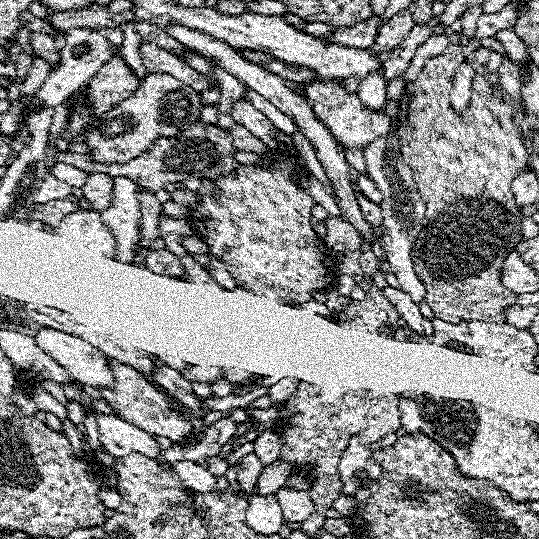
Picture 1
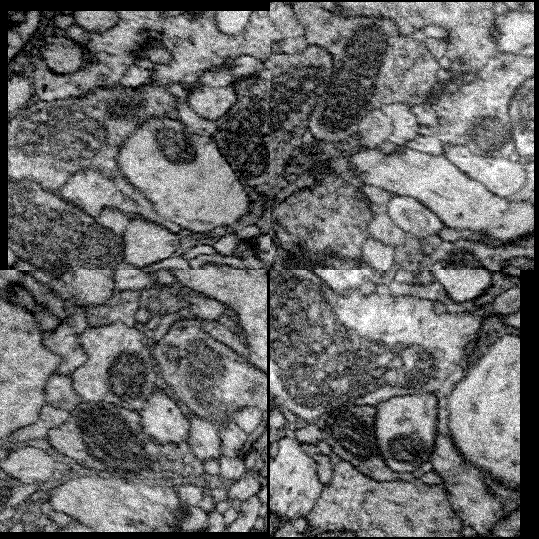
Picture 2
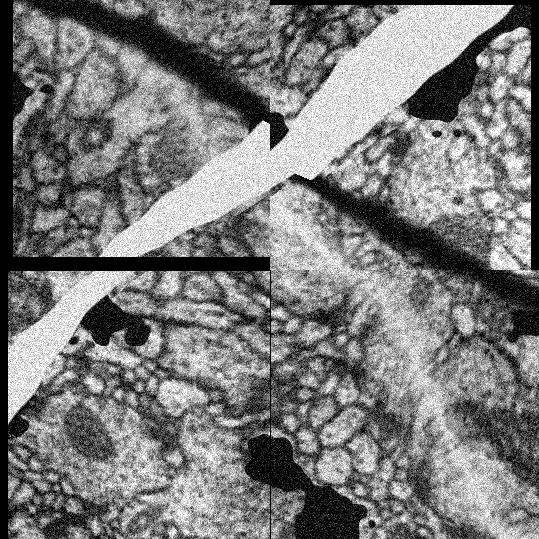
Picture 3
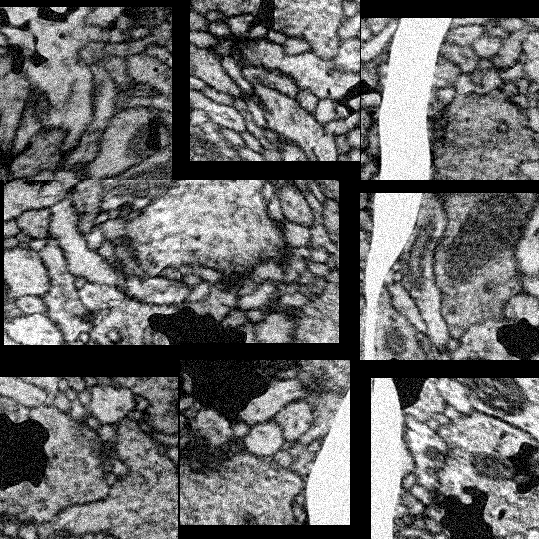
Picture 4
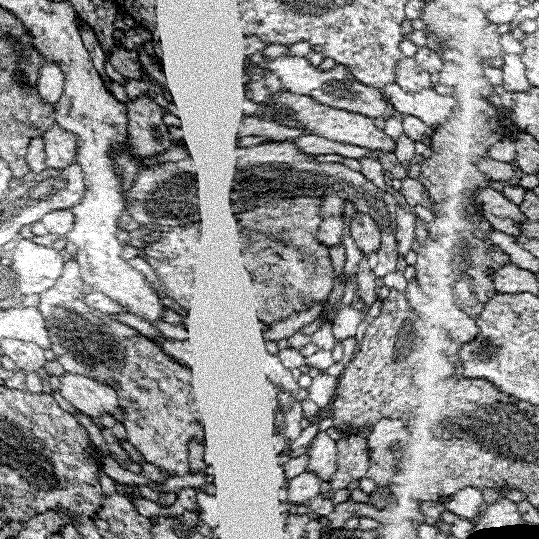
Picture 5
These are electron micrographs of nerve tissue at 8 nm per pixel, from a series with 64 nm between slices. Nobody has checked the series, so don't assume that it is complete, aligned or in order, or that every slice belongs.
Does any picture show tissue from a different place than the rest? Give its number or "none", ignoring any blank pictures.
2

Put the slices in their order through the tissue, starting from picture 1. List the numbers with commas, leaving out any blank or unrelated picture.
1, 3, 4, 5

